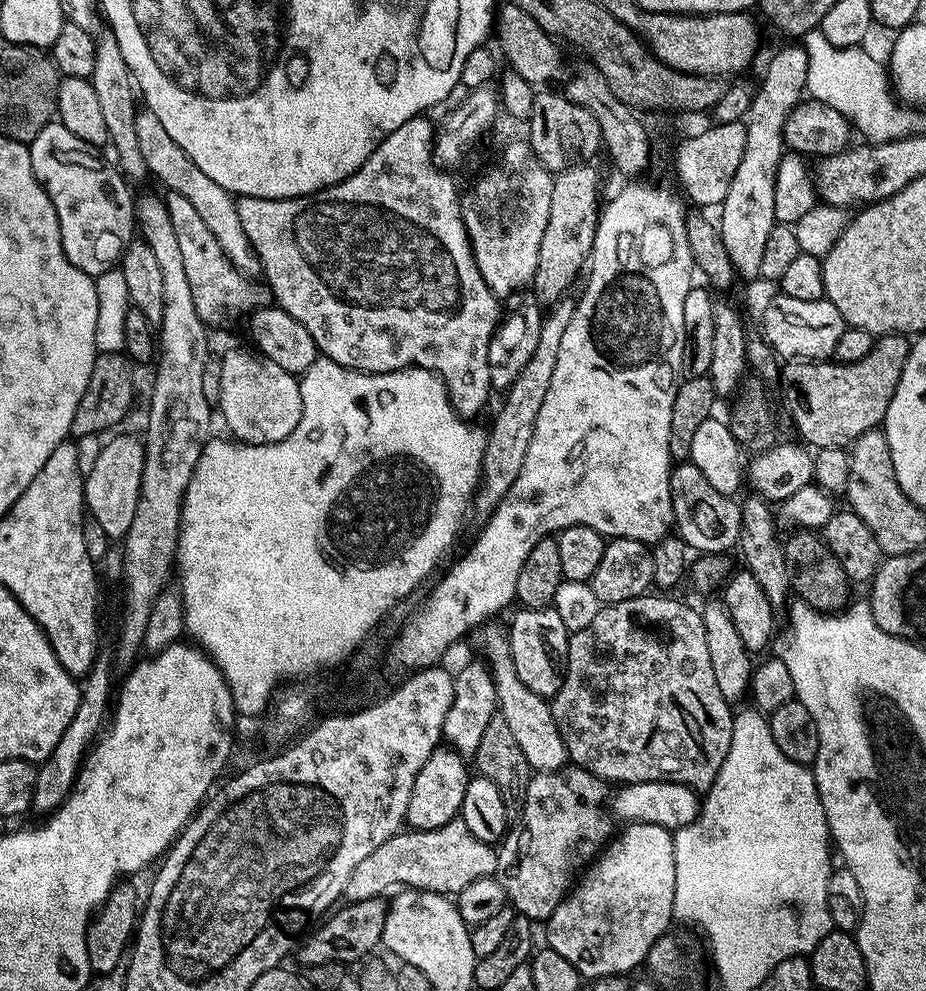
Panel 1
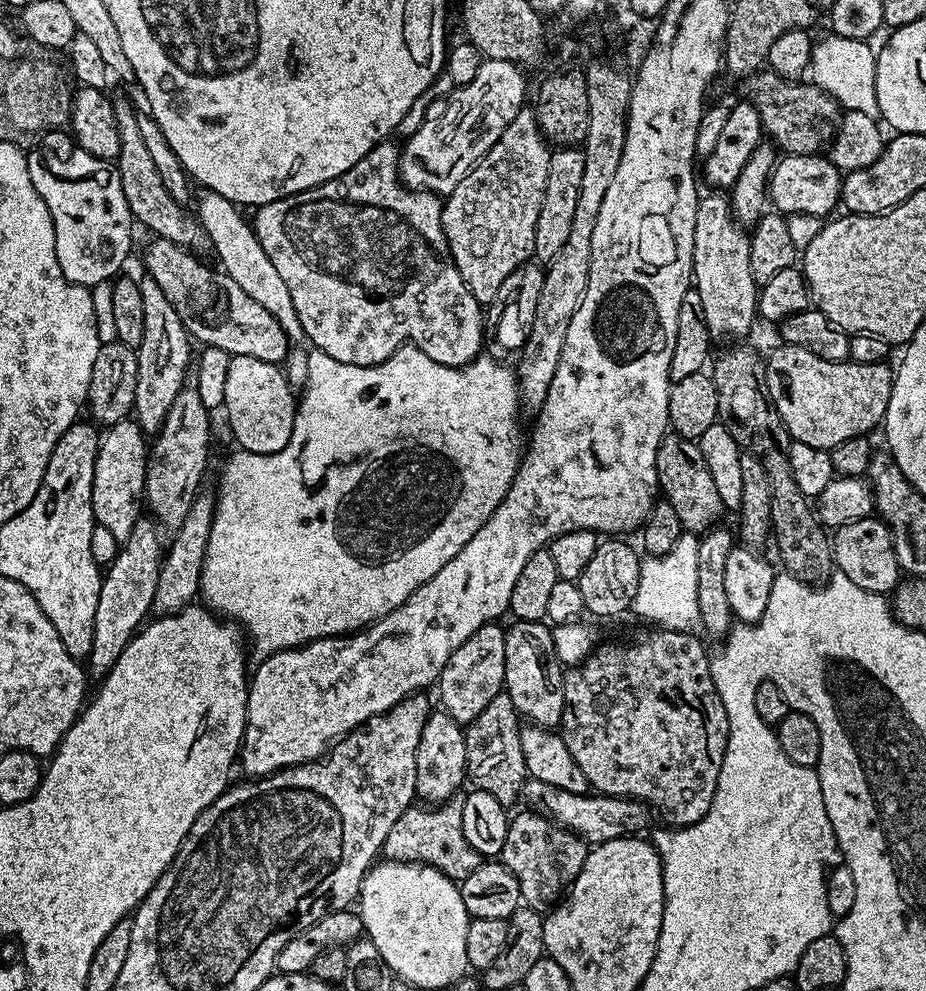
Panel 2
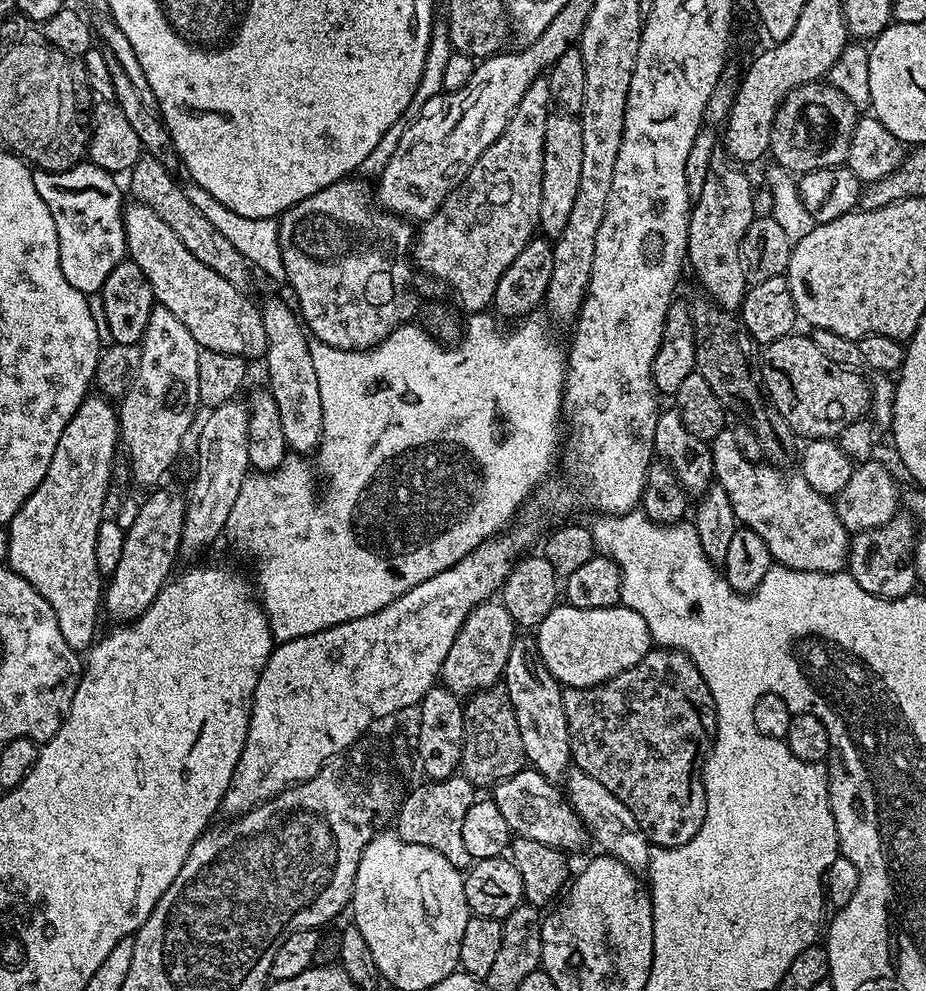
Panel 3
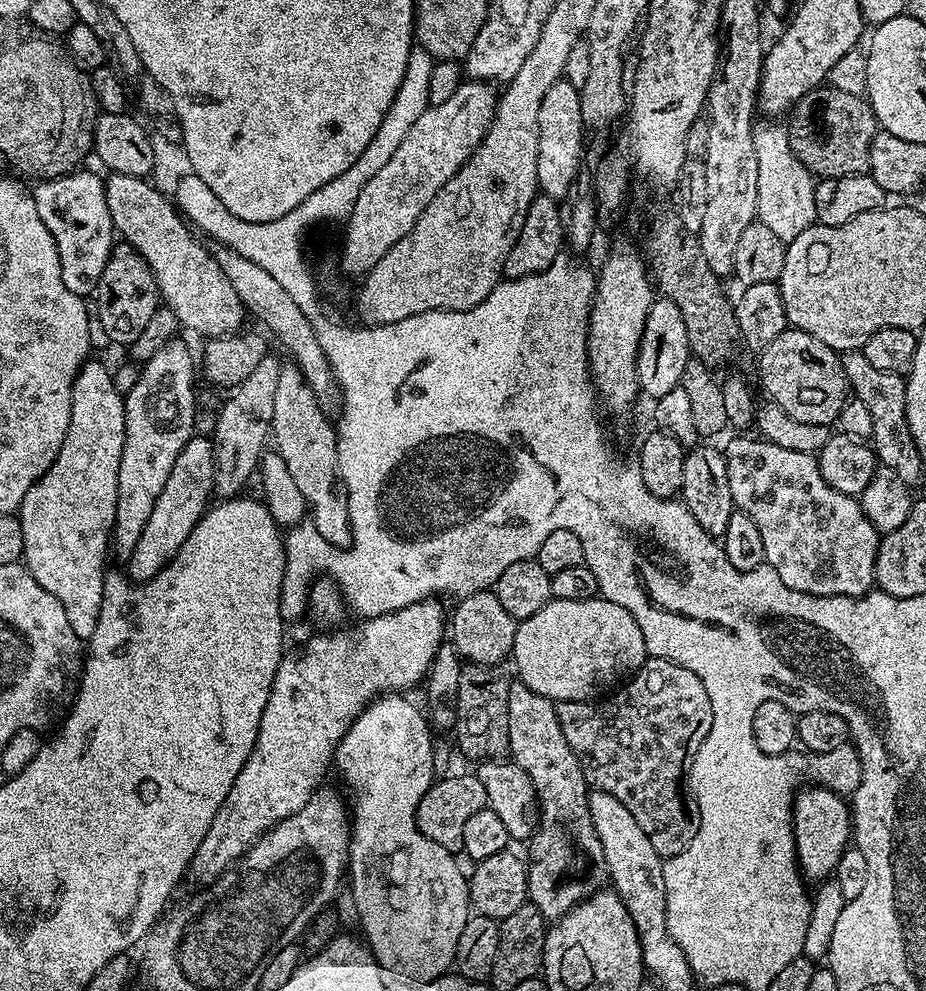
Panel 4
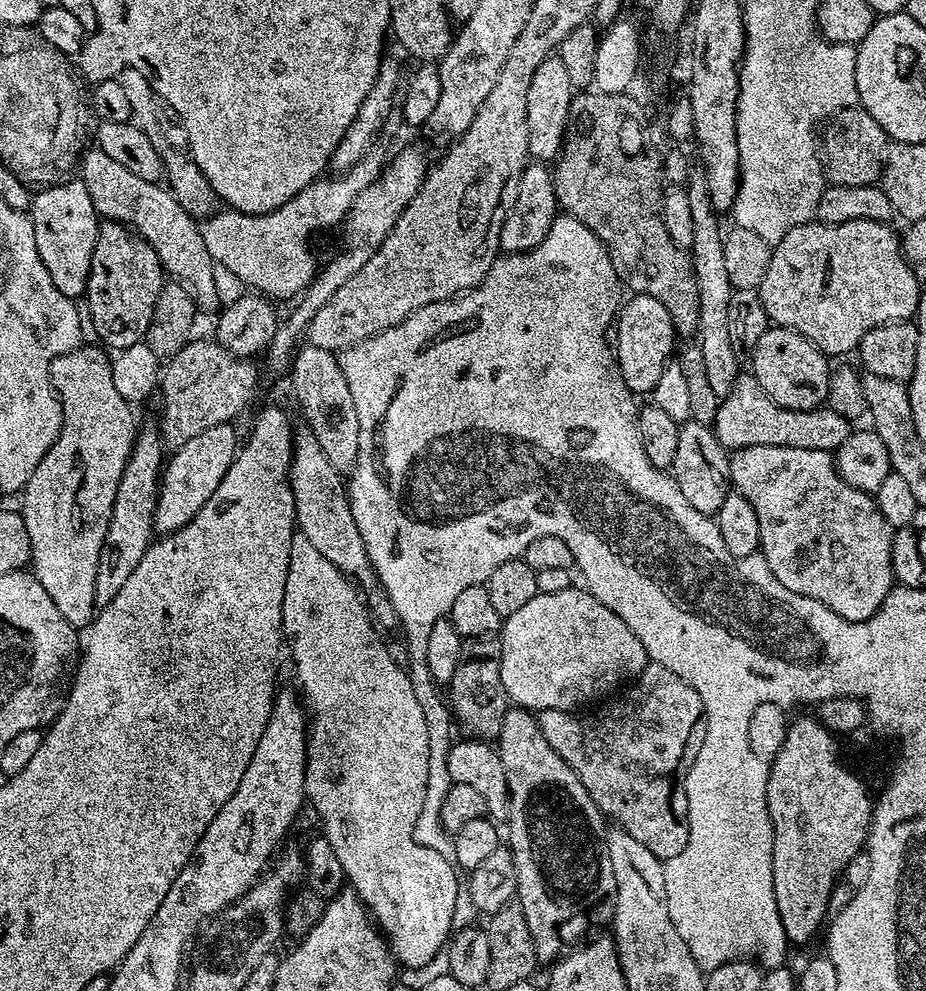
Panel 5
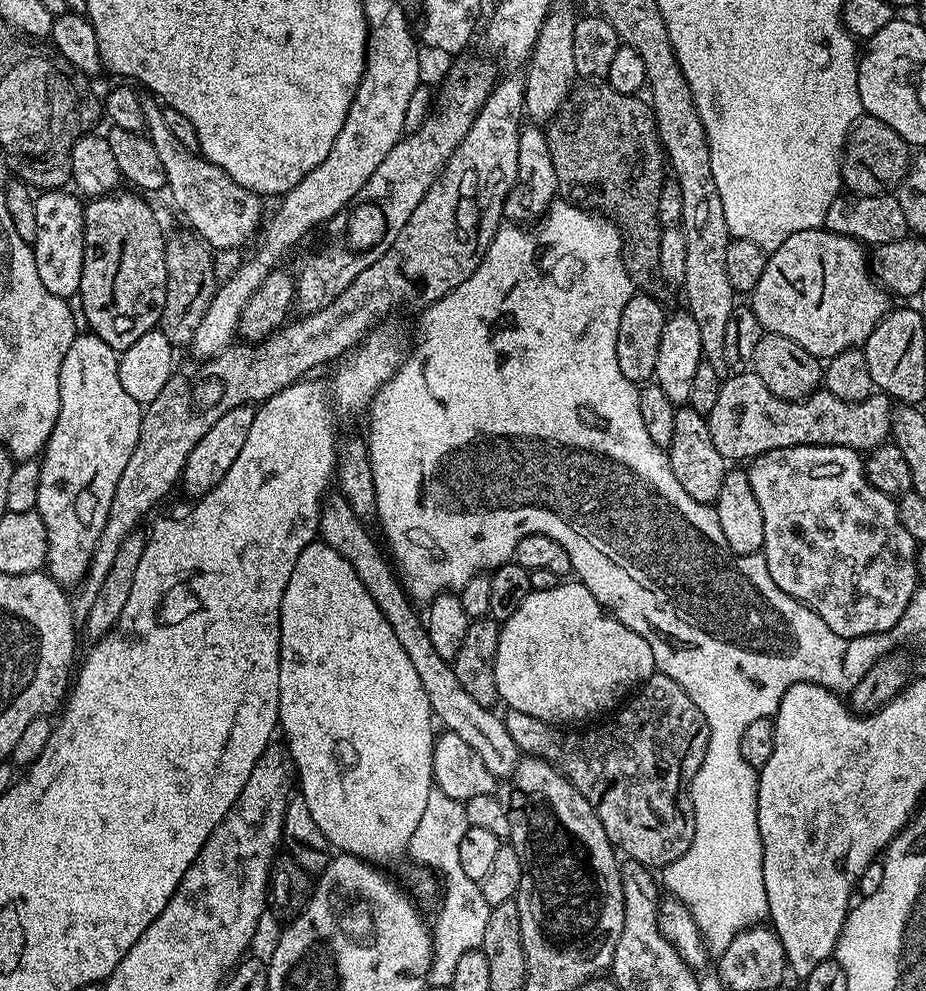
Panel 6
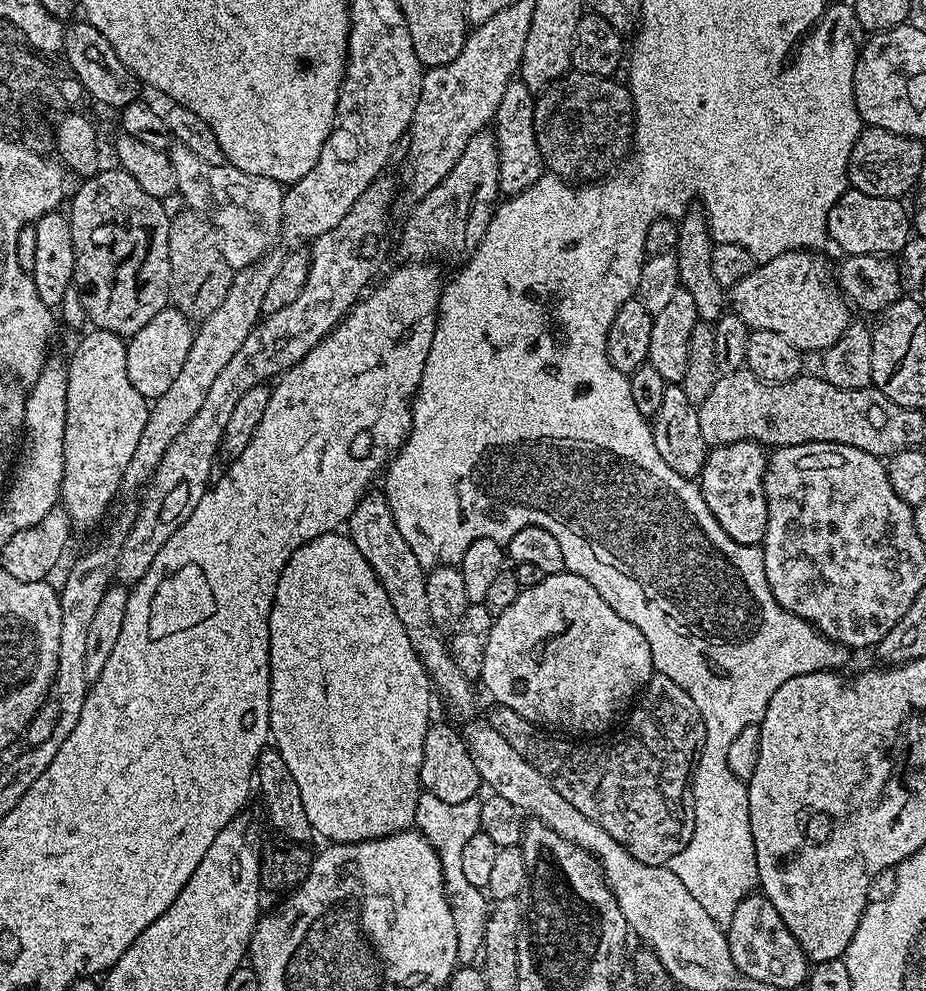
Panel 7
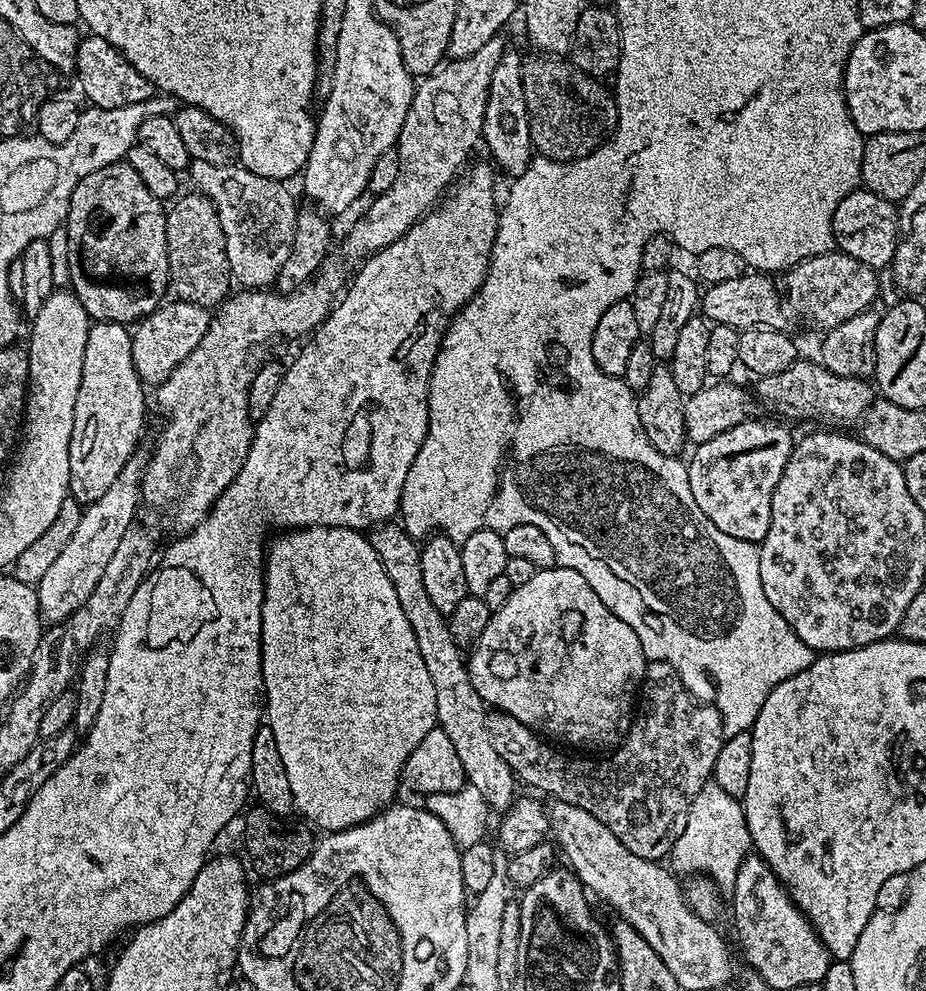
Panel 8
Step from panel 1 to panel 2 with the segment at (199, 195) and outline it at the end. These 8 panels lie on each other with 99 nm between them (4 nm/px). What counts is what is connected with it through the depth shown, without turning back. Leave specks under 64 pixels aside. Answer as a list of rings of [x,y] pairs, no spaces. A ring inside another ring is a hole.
[[[207,190],[199,194],[201,196],[198,219],[206,232],[210,234],[214,254],[220,258],[219,267],[230,278],[234,278],[234,282],[238,282],[238,290],[254,298],[254,302],[259,302],[264,309],[270,310],[270,314],[274,314],[274,318],[278,318],[278,326],[286,330],[289,341],[293,345],[305,343],[302,322],[298,322],[298,310],[294,310],[294,302],[290,299],[290,289],[287,288],[286,282],[282,282],[282,277],[274,267],[274,262],[270,262],[266,250],[262,250],[262,242],[258,242],[255,227],[249,221],[247,224],[243,214],[240,213],[243,211],[226,198],[222,198],[222,194],[214,194]]]

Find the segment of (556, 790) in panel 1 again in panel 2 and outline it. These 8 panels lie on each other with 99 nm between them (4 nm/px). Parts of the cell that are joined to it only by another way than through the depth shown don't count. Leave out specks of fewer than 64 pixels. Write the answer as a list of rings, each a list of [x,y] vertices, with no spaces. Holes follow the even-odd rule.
[[[524,811],[528,812],[520,812],[517,816],[515,813],[511,817],[499,859],[510,870],[510,874],[518,878],[521,901],[529,908],[544,910],[555,905],[565,889],[575,882],[590,848],[567,828],[554,826],[552,821],[539,811]]]

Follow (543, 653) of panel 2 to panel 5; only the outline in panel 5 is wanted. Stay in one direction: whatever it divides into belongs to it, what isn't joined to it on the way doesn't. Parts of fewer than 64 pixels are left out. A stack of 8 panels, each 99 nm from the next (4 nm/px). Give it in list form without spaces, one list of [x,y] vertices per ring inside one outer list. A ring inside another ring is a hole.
[[[509,707],[498,737],[498,751],[510,793],[506,844],[512,849],[518,874],[516,900],[522,914],[526,914],[526,926],[530,926],[534,938],[537,961],[548,966],[559,960],[565,949],[579,945],[589,935],[588,911],[615,893],[614,870],[610,867],[606,839],[606,817],[594,798],[590,798],[586,786],[582,786],[578,774],[560,757],[558,750],[550,746],[540,729],[539,719],[529,709]]]

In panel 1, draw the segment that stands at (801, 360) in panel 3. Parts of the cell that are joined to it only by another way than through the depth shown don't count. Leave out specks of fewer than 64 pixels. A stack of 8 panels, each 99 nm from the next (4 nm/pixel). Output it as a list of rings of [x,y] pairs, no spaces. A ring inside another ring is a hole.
[[[907,335],[881,336],[862,362],[788,362],[778,376],[784,408],[799,439],[813,449],[847,449],[866,430],[880,428],[908,361]]]

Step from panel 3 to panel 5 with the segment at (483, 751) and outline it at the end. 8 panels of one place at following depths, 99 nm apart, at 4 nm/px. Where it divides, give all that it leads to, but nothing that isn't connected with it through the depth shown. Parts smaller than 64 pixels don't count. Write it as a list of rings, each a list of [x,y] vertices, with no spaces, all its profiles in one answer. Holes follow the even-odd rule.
[[[468,638],[464,642],[464,653],[458,670],[450,685],[450,707],[455,719],[465,728],[469,737],[485,742],[497,739],[502,730],[510,701],[506,686],[502,686],[500,677],[500,645],[492,638]]]

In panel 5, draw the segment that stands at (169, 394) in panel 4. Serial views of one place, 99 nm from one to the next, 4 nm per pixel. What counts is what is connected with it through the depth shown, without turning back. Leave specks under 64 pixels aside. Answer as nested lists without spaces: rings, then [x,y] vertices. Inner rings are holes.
[[[137,431],[132,454],[126,462],[126,470],[114,498],[112,521],[104,539],[104,553],[98,562],[98,578],[95,582],[97,605],[114,602],[122,586],[130,582],[130,574],[134,574],[134,570],[138,570],[138,566],[150,555],[151,548],[148,547],[156,532],[156,503],[165,463],[166,444],[161,433]]]

